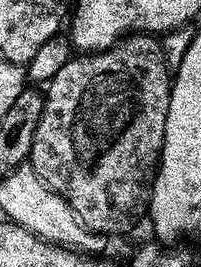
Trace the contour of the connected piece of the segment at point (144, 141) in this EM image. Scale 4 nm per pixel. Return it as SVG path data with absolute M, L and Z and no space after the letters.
M133 34L121 38L105 52L77 55L68 60L66 66L62 66L62 70L58 70L58 74L54 74L54 78L48 81L44 92L42 118L38 118L38 130L34 130L34 146L30 150L27 163L36 171L36 177L46 187L57 192L75 210L77 221L87 231L89 228L92 232L105 232L108 236L116 236L119 232L134 227L136 219L147 213L148 204L152 201L152 184L156 181L156 169L160 167L160 151L166 134L166 114L170 110L172 81L170 65L164 58L164 45L152 34Z

